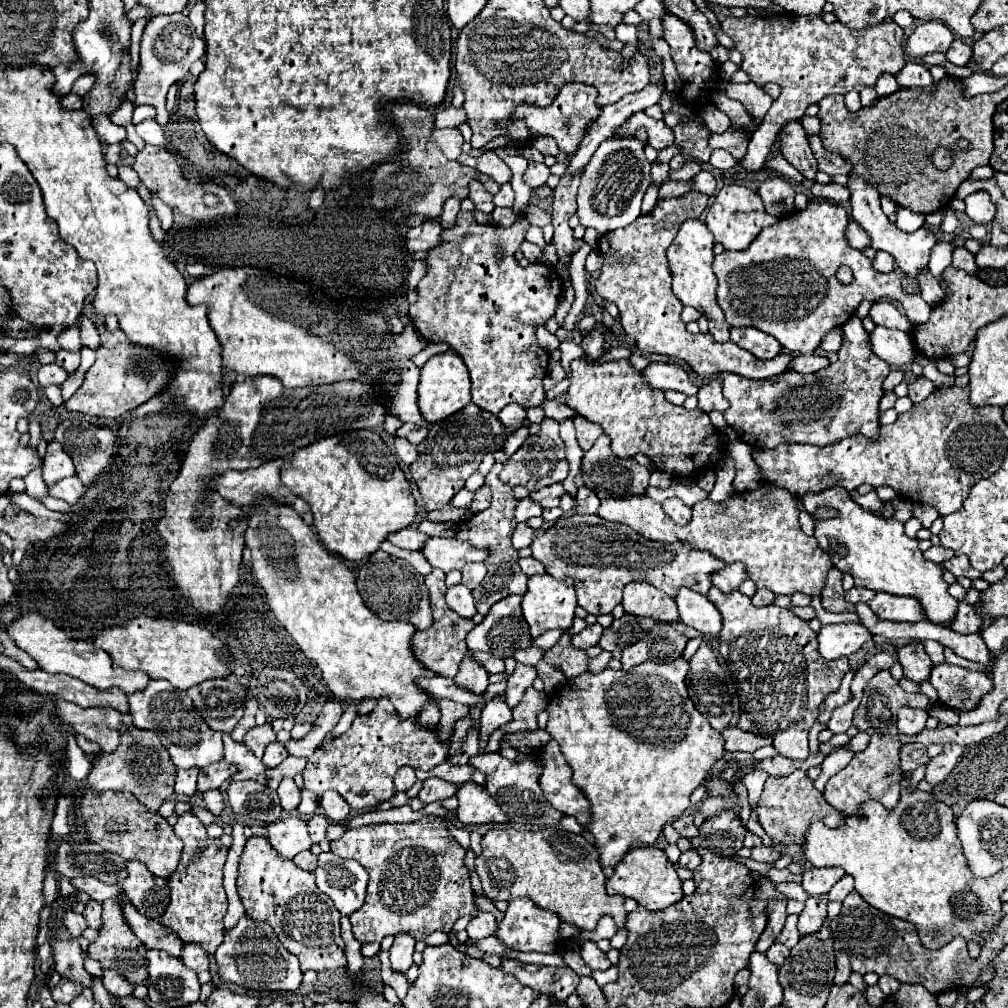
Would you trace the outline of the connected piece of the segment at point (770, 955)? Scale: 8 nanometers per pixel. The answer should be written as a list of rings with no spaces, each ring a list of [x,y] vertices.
[[[773,943],[769,947],[769,951],[767,951],[767,959],[771,963],[775,963],[775,965],[783,965],[787,957],[789,957],[789,949],[785,945],[781,945],[781,943]]]

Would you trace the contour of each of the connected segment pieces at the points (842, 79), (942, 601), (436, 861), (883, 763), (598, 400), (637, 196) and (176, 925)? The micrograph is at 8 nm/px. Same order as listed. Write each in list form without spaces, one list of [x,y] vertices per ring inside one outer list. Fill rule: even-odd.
[[[781,13],[769,17],[727,17],[721,23],[721,29],[735,41],[737,51],[743,55],[741,69],[755,85],[763,87],[765,83],[777,83],[781,87],[779,99],[749,139],[747,155],[741,161],[749,171],[763,167],[777,139],[779,127],[791,119],[801,119],[809,105],[819,103],[827,93],[847,95],[853,89],[861,91],[863,87],[875,87],[881,75],[897,75],[897,71],[905,67],[903,29],[897,23],[879,23],[855,31],[839,21],[825,23],[821,15]]]
[[[833,487],[823,493],[803,497],[803,505],[809,515],[813,515],[817,507],[823,507],[825,503],[835,507],[839,515],[835,519],[817,521],[815,539],[819,541],[819,547],[827,555],[831,555],[833,565],[841,573],[849,573],[855,579],[857,587],[885,591],[891,595],[917,597],[925,619],[931,623],[949,625],[953,621],[959,601],[947,593],[949,583],[943,579],[943,569],[923,557],[919,541],[905,535],[903,523],[899,523],[897,519],[885,521],[873,515],[871,511],[861,509],[857,503],[851,501],[849,493],[841,487]]]
[[[427,817],[415,823],[379,823],[345,829],[339,839],[331,841],[331,851],[339,857],[359,861],[369,873],[365,903],[349,917],[353,925],[353,935],[359,943],[381,941],[387,935],[395,937],[399,933],[409,933],[417,941],[423,941],[433,931],[449,933],[459,917],[469,915],[473,911],[473,889],[463,863],[465,849],[453,839],[441,817]]]
[[[879,671],[865,687],[861,705],[855,711],[853,725],[861,731],[865,731],[871,737],[871,743],[865,751],[857,753],[851,763],[833,775],[825,787],[825,801],[829,801],[837,811],[845,815],[853,815],[859,811],[861,803],[867,799],[881,801],[885,807],[893,809],[895,803],[899,801],[899,781],[903,777],[903,771],[899,769],[899,731],[897,731],[897,711],[903,705],[909,707],[927,707],[929,699],[923,693],[907,693],[901,689],[901,685],[891,677],[889,671]]]
[[[629,359],[619,361],[605,361],[605,363],[587,363],[587,361],[573,361],[571,373],[569,373],[571,385],[567,389],[567,405],[575,411],[579,411],[585,419],[591,423],[597,423],[603,427],[603,431],[611,437],[611,449],[617,457],[627,459],[635,453],[643,453],[651,459],[653,467],[657,471],[663,471],[671,477],[689,477],[693,473],[699,473],[701,469],[713,467],[719,457],[725,453],[721,451],[723,439],[719,439],[717,429],[711,425],[709,415],[703,411],[687,411],[683,407],[671,405],[661,391],[653,391],[653,387],[645,387],[641,383],[641,371],[637,371]]]
[[[635,137],[621,141],[605,139],[585,167],[577,193],[577,217],[583,227],[593,227],[601,235],[631,225],[641,215],[641,199],[651,185],[651,163]]]
[[[193,813],[181,815],[173,829],[175,835],[185,843],[185,847],[181,851],[181,861],[175,873],[169,877],[171,903],[161,917],[161,923],[173,929],[183,943],[197,943],[209,955],[213,955],[225,935],[223,915],[227,911],[227,899],[223,889],[223,865],[227,861],[229,849],[223,847],[219,839],[209,839],[205,833],[205,825]]]

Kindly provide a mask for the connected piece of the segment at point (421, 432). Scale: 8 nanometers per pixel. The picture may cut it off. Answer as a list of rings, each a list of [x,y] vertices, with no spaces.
[[[405,423],[405,425],[397,431],[399,437],[409,439],[413,445],[419,445],[419,443],[425,439],[427,433],[429,433],[429,425],[425,425],[425,427],[417,427],[417,425],[409,425],[409,423]]]

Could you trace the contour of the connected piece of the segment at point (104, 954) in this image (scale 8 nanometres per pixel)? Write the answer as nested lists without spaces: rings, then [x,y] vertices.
[[[109,899],[103,903],[103,927],[99,929],[99,937],[95,943],[89,945],[89,957],[99,961],[105,969],[115,969],[131,983],[141,983],[147,979],[147,963],[145,963],[145,945],[133,935],[129,923],[121,915],[121,901]]]

